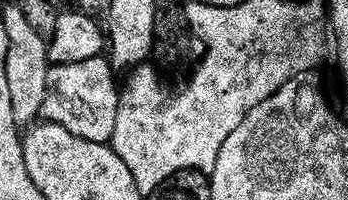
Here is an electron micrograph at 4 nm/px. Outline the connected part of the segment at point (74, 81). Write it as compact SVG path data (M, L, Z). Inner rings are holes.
M105 58L89 59L72 65L54 65L45 72L46 97L41 114L49 122L68 129L76 137L93 143L109 144L116 127L119 88L114 88L112 67Z

